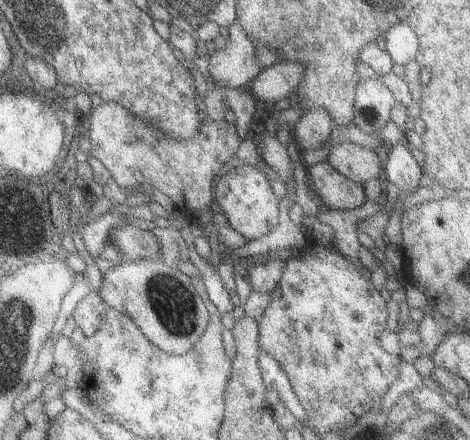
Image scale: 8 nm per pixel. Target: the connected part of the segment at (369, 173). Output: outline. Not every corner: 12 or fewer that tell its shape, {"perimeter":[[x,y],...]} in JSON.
{"perimeter":[[331,143],[325,162],[362,185],[381,177],[381,151]]}

